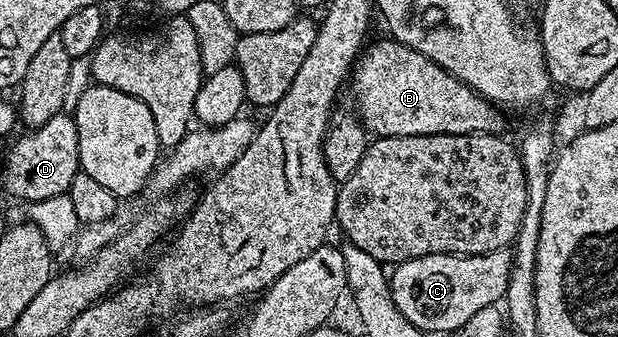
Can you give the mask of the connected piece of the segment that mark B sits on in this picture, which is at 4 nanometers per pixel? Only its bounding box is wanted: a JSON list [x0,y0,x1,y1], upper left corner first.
[349,39,504,137]

